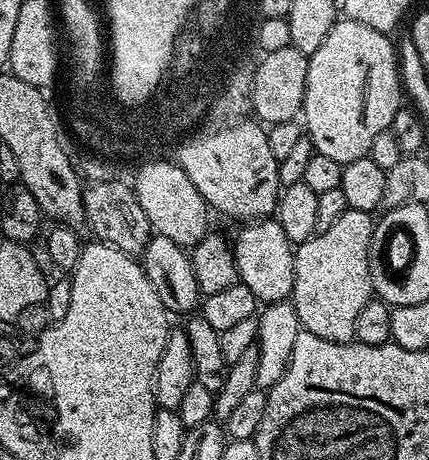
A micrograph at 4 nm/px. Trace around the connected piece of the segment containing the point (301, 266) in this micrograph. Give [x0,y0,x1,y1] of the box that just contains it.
[291,209,374,343]

